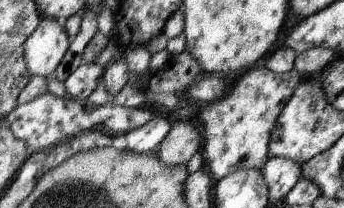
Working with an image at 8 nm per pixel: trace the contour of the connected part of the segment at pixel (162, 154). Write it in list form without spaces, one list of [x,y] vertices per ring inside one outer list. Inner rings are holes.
[[[194,121],[176,122],[160,142],[154,155],[164,165],[184,165],[200,149],[200,132],[198,127],[194,127]]]

